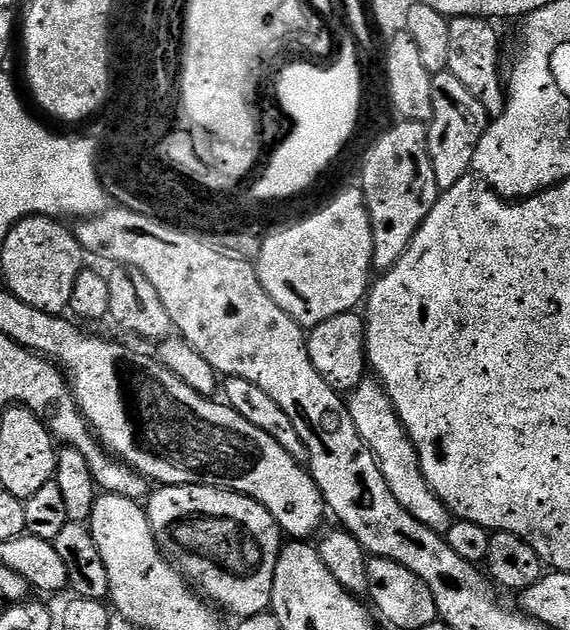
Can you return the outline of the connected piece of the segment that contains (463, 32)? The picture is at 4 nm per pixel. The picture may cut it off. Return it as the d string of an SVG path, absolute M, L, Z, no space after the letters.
M454 16L449 20L449 29L451 30L451 58L447 69L471 94L475 94L475 99L487 110L490 118L496 118L505 111L505 101L507 99L507 88L503 83L503 72L501 76L501 60L497 57L497 32L492 28L488 19L480 16Z

